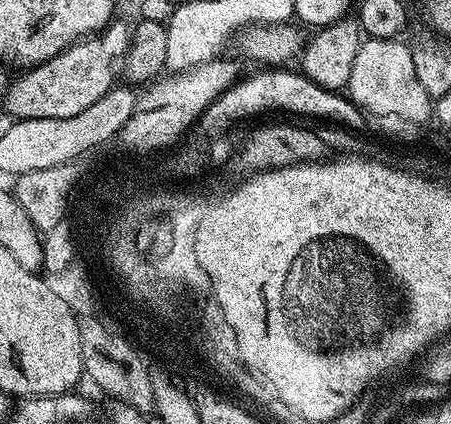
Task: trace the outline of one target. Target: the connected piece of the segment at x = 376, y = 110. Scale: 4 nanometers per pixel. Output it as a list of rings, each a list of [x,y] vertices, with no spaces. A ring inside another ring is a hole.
[[[367,38],[360,41],[357,60],[353,60],[353,72],[346,89],[350,99],[368,115],[398,115],[422,124],[429,123],[430,118],[432,121],[433,100],[417,80],[417,72],[413,68],[413,49],[399,38]]]

